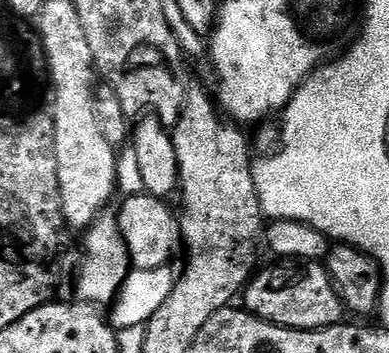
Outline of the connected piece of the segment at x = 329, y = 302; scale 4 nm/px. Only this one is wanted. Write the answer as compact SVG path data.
M286 261L251 278L244 291L245 310L278 327L315 331L343 322L344 304L330 272L318 261Z

